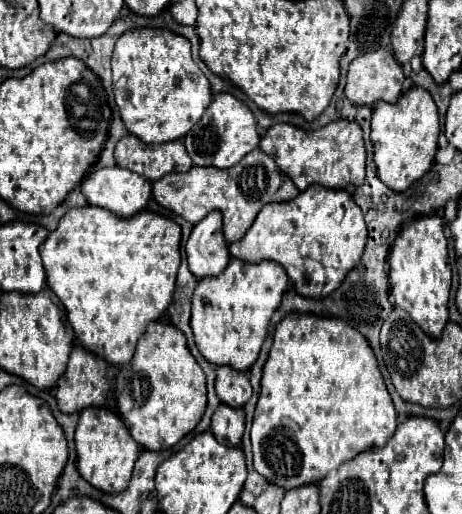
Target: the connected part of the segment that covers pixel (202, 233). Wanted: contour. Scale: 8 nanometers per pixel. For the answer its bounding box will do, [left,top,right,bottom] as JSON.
[186,211,230,279]

